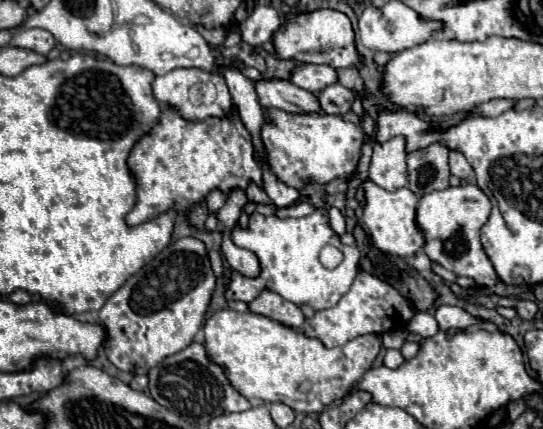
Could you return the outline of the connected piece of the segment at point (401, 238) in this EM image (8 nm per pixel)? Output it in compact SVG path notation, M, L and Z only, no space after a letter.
M370 180L362 182L362 188L366 190L366 208L364 208L362 222L370 230L374 246L394 256L402 256L402 258L414 256L426 242L416 222L418 196L410 188L398 188L394 192L386 192L384 188L376 186Z

